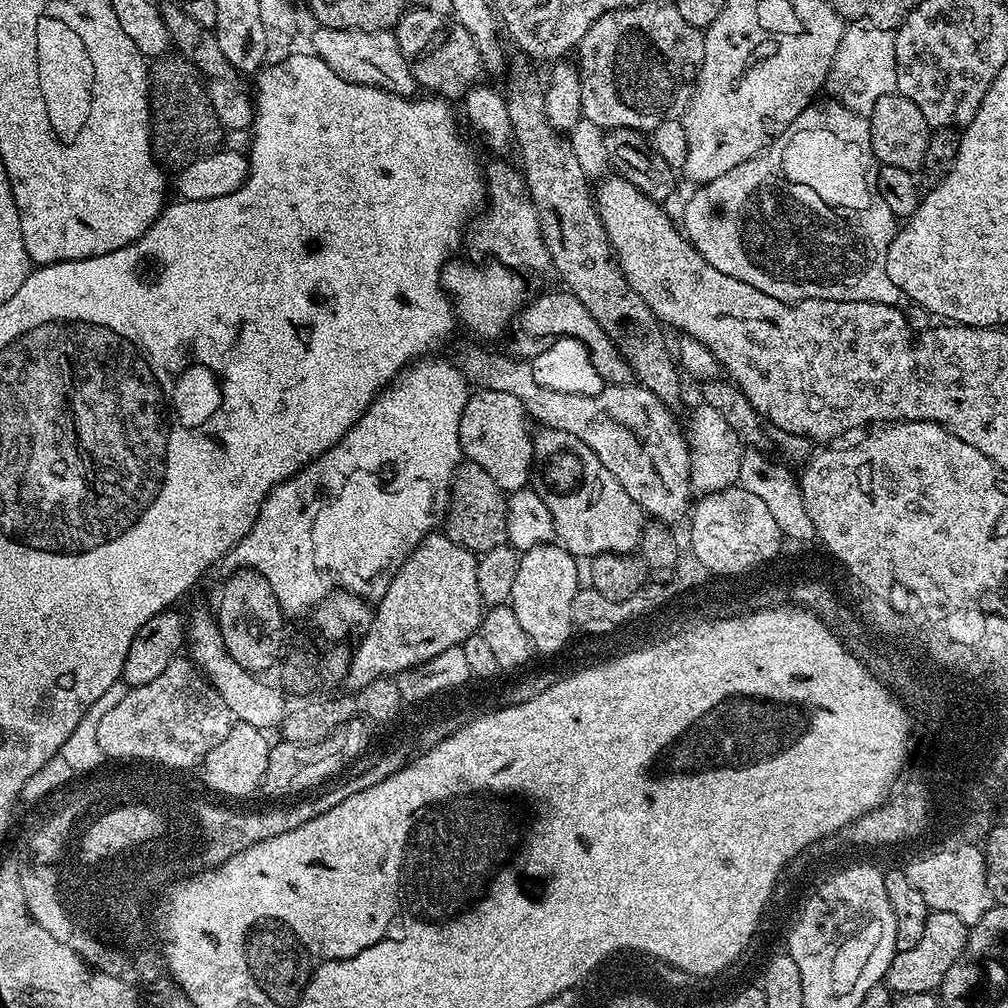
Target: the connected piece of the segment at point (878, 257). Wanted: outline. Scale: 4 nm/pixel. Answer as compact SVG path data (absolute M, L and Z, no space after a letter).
M835 102L809 104L785 132L767 150L752 159L734 166L734 170L726 170L718 178L709 180L707 184L697 187L696 193L688 200L684 208L683 231L702 258L714 266L714 270L722 270L730 278L738 278L738 282L746 282L754 286L754 290L762 290L762 294L770 294L770 298L778 298L785 302L797 300L849 300L850 302L874 302L875 304L899 305L902 293L886 274L886 254L890 250L890 242L898 231L898 217L892 213L890 206L882 202L882 194L878 194L876 185L876 169L878 161L870 146L870 130L868 121L861 113L851 112L846 106Z

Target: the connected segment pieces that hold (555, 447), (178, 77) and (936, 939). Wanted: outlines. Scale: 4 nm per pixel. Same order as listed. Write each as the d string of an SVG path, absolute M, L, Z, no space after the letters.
M546 427L539 431L532 438L534 471L530 484L538 498L546 502L562 547L577 558L635 553L640 547L646 513L622 490L622 482L574 434Z
M168 54L151 65L148 78L148 110L152 113L152 146L161 157L173 160L176 166L194 162L212 152L221 151L226 130L218 122L208 97L205 81L195 66L179 54Z
M929 911L926 918L926 931L922 933L918 946L913 946L911 950L897 952L891 966L888 967L886 983L889 989L902 996L939 989L944 981L946 970L950 970L950 966L954 966L954 962L962 954L968 941L969 931L969 925L954 918L954 914Z

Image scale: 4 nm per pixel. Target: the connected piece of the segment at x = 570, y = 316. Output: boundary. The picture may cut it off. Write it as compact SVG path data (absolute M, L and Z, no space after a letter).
M567 290L559 291L540 296L533 304L531 301L519 313L518 320L523 322L530 332L538 332L538 334L558 332L561 336L580 340L589 352L592 366L596 368L596 372L600 374L607 385L629 383L633 379L632 370L625 363L617 348L612 345L609 336L605 334L598 322L594 322L594 318L590 318L586 306L582 306L582 302L578 302L578 298L573 292Z

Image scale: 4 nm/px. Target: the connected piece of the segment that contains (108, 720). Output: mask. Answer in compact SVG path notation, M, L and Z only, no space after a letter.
M177 658L154 678L154 682L146 682L146 686L129 688L126 698L109 710L106 718L98 722L96 737L98 746L102 746L105 755L112 756L116 760L133 761L138 756L152 756L156 760L172 760L172 750L186 750L201 756L201 747L211 744L212 741L226 738L226 734L232 728L234 717L227 708L225 702L217 694L209 681L202 675L200 669L188 658Z

